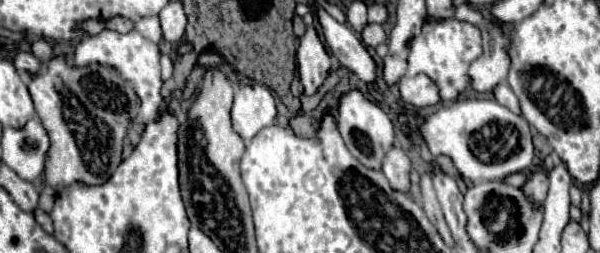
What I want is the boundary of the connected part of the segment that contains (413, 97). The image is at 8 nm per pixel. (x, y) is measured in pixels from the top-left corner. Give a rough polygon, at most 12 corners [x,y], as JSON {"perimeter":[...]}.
{"perimeter":[[427,75],[399,79],[401,101],[417,109],[441,103],[439,87]]}

